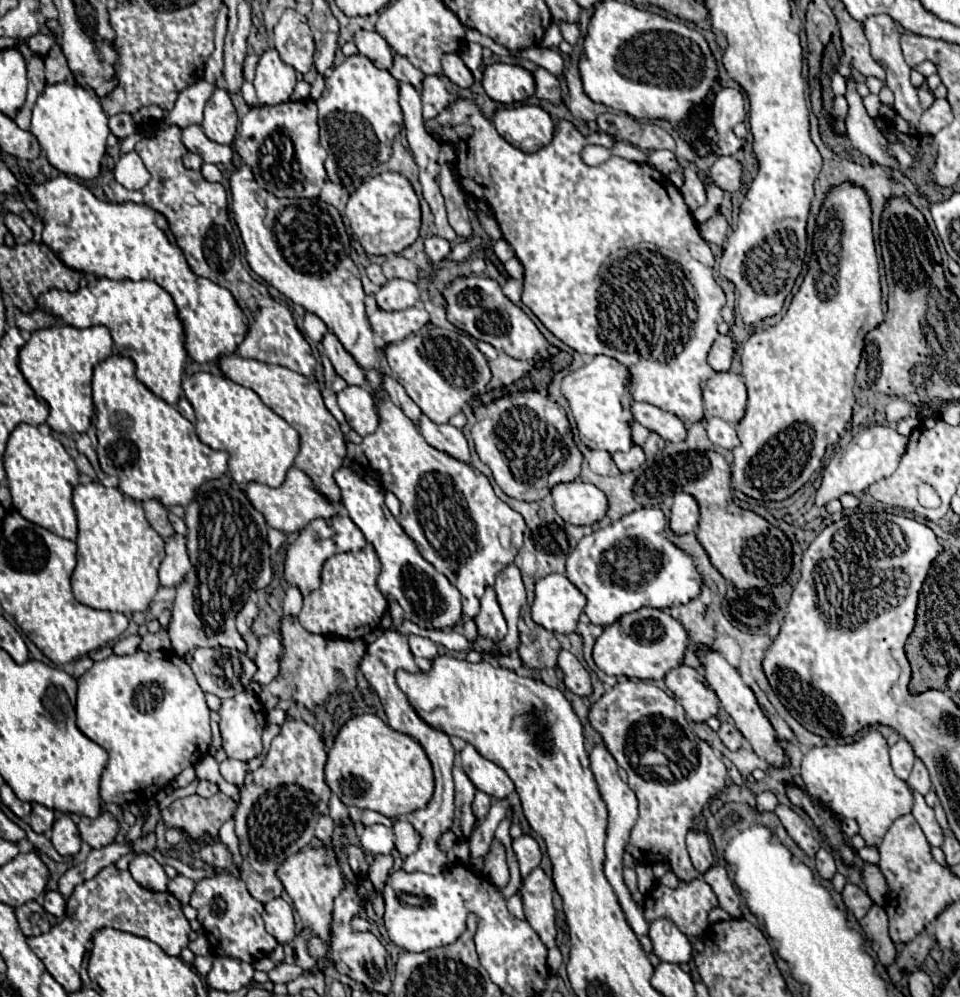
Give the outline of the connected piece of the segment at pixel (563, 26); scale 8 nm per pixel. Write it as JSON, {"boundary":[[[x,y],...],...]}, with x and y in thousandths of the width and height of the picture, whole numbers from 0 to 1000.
{"boundary":[[[576,21],[578,25],[582,25],[582,31],[584,31],[584,35],[586,35],[586,39],[591,41],[591,43],[595,43],[595,45],[599,45],[601,43],[601,39],[603,39],[603,27],[599,25],[599,23],[591,23],[591,21]]]}

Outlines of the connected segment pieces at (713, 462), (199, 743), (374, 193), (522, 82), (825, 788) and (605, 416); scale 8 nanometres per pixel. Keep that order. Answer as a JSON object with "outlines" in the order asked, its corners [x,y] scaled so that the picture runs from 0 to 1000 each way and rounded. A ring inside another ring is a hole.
{"outlines":[[[[714,452],[705,456],[693,456],[689,462],[672,468],[659,486],[659,498],[668,509],[682,509],[686,498],[695,498],[707,492],[718,494],[724,498],[730,513],[726,541],[736,553],[743,569],[759,585],[764,585],[768,591],[793,591],[818,583],[820,575],[824,573],[822,541],[795,519],[768,509],[761,498],[759,482],[759,466],[749,454]]],[[[143,653],[130,659],[116,657],[99,665],[86,679],[82,679],[80,727],[95,743],[114,755],[114,765],[105,779],[105,801],[120,807],[145,803],[151,799],[153,791],[170,791],[191,771],[201,769],[218,755],[218,715],[214,695],[207,689],[199,669],[191,659],[184,659],[178,653]]],[[[403,172],[378,182],[364,198],[359,216],[364,220],[368,236],[374,240],[380,254],[386,256],[407,256],[418,254],[422,248],[430,246],[439,228],[436,200],[424,178]]],[[[530,63],[507,65],[503,69],[501,85],[514,101],[526,105],[547,101],[557,93],[557,81],[553,79],[553,71]]],[[[903,729],[899,731],[899,737],[893,743],[886,745],[876,745],[876,747],[857,747],[857,749],[847,749],[839,753],[836,765],[834,765],[834,779],[836,785],[843,793],[843,797],[853,803],[859,811],[866,813],[872,821],[891,821],[895,825],[895,838],[901,842],[903,848],[916,848],[928,829],[928,825],[945,817],[949,813],[949,795],[945,791],[945,785],[934,781],[928,765],[926,765],[926,747],[924,741],[916,735],[914,729]]],[[[620,356],[616,364],[607,366],[605,370],[595,372],[584,382],[584,394],[593,402],[595,414],[601,422],[603,440],[614,450],[630,450],[634,454],[653,452],[657,448],[657,396],[653,392],[655,372],[641,360],[632,356]]]]}

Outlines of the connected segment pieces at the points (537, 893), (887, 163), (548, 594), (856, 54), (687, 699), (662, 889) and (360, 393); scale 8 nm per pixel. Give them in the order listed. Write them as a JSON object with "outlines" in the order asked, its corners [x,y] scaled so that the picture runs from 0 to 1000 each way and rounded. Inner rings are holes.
{"outlines":[[[[564,870],[555,872],[551,880],[543,888],[543,898],[545,898],[545,912],[547,912],[547,922],[551,928],[559,934],[568,950],[572,952],[570,968],[576,978],[580,978],[586,958],[578,946],[580,940],[580,930],[578,930],[578,910],[574,904],[576,898],[576,884],[566,876]]],[[[889,77],[882,79],[882,93],[880,99],[884,103],[884,111],[880,117],[882,137],[891,149],[895,149],[899,155],[909,159],[911,163],[924,168],[924,170],[936,170],[934,159],[924,149],[924,139],[914,129],[909,117],[899,107],[899,99],[893,93],[893,83]]],[[[570,577],[557,585],[553,619],[570,633],[597,635],[607,609],[607,595],[589,577]]],[[[872,1],[872,5],[868,7],[868,13],[870,13],[874,29],[876,29],[878,51],[880,51],[880,57],[884,59],[884,63],[901,77],[909,75],[909,77],[922,79],[922,71],[916,67],[914,61],[909,61],[909,57],[905,53],[905,41],[899,33],[899,25],[891,23],[891,19],[886,19],[886,15],[882,13],[882,9],[876,1]]],[[[707,667],[693,677],[693,687],[701,693],[703,701],[711,707],[716,721],[720,723],[736,723],[747,717],[749,701],[734,687],[734,681],[716,667]]],[[[722,882],[720,886],[707,886],[705,892],[697,892],[693,888],[686,888],[682,890],[682,894],[678,894],[678,898],[672,898],[672,922],[678,926],[682,922],[699,922],[709,936],[714,936],[716,940],[722,940],[722,938],[730,938],[739,924],[736,924],[736,918],[741,912],[745,912],[748,909],[747,900],[745,896],[741,894],[741,890],[736,888],[732,882]]],[[[361,388],[351,396],[351,400],[368,432],[372,432],[376,438],[391,434],[395,428],[395,416],[391,410],[391,400],[382,390]]]]}

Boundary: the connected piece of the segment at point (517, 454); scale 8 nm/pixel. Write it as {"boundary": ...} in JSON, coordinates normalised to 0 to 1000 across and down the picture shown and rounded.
{"boundary":[[[541,392],[534,396],[526,396],[507,406],[505,420],[497,422],[491,428],[491,438],[495,444],[495,452],[499,460],[511,470],[514,480],[524,490],[526,496],[541,503],[561,503],[566,501],[574,488],[586,482],[597,482],[605,470],[605,454],[597,442],[597,434],[589,416],[589,410],[574,402],[570,396],[559,392]]]}

